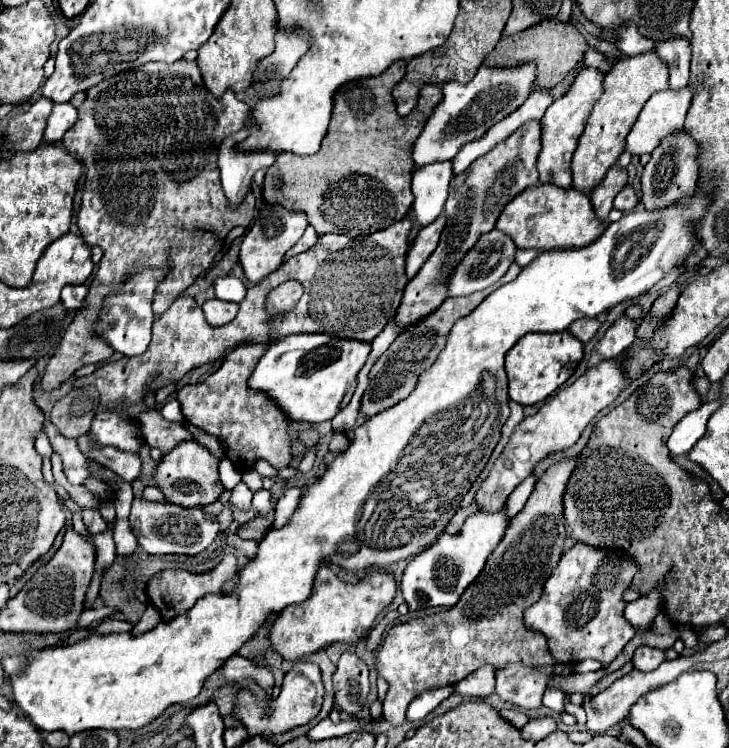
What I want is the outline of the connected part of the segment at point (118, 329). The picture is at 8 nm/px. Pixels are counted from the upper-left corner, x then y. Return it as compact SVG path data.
M143 269L135 277L125 283L121 291L113 295L113 301L107 301L103 307L101 323L97 327L97 333L105 337L105 341L119 353L131 357L131 355L141 355L145 353L149 341L151 341L151 325L153 325L153 313L151 313L151 299L153 291L163 279L167 269Z

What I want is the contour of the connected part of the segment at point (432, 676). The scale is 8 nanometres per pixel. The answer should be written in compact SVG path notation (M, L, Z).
M577 455L555 463L541 475L525 507L511 519L505 537L491 553L491 559L487 559L479 579L467 587L455 607L399 623L389 629L375 651L375 671L389 683L389 691L383 701L383 717L387 723L395 727L403 725L407 705L417 695L453 685L483 665L503 669L509 663L531 667L555 663L547 649L545 635L529 629L523 623L523 613L539 601L547 577L561 559L563 541L567 539L563 495L575 467Z

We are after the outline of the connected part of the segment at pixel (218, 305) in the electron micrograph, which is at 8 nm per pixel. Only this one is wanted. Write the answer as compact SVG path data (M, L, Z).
M211 299L211 301L203 303L205 319L213 327L221 327L221 325L233 321L235 315L237 315L237 309L239 309L237 303L227 303L227 301L221 301L221 299Z

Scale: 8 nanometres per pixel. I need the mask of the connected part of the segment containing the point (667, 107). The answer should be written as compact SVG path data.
M687 85L687 87L683 87L683 89L677 89L677 91L665 89L665 91L659 91L659 93L651 95L651 99L645 103L639 119L637 119L635 125L631 127L631 133L629 133L627 139L625 139L625 149L623 149L623 151L631 153L631 155L651 153L665 135L669 135L671 131L681 129L683 123L685 123L689 105L691 105L691 101L693 101L693 95L695 95L695 91L691 89L691 85Z

